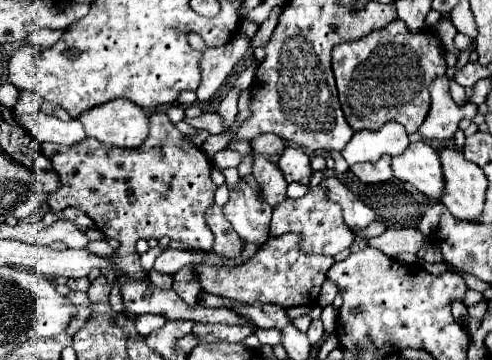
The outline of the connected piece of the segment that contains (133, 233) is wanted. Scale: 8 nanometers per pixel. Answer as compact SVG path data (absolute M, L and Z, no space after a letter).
M153 111L149 121L151 131L147 143L137 149L107 147L91 137L71 147L55 143L41 145L41 151L51 159L61 181L57 193L49 195L51 209L63 211L65 207L77 207L85 211L97 229L121 243L113 263L135 279L148 278L135 251L137 239L169 237L187 249L201 251L211 251L215 241L205 221L205 211L213 205L217 189L211 181L211 159L163 111Z

